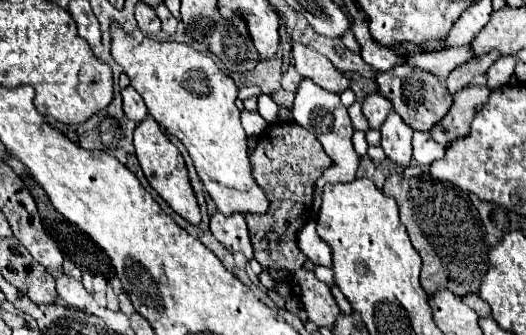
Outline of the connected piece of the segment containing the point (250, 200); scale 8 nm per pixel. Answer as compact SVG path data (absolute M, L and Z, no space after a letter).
M116 20L110 22L110 34L114 60L130 76L130 86L144 98L150 116L188 148L198 176L218 210L224 216L236 212L266 214L270 202L252 176L248 136L234 104L238 88L232 76L224 74L210 56L188 44L158 42L150 36L138 40L134 34L124 32Z

